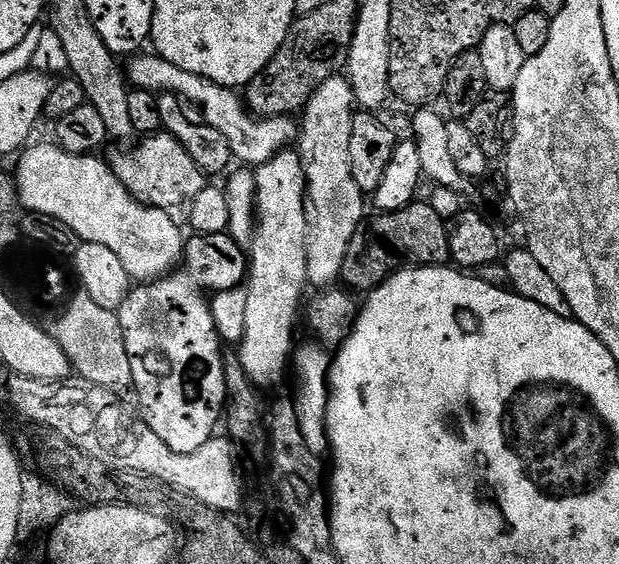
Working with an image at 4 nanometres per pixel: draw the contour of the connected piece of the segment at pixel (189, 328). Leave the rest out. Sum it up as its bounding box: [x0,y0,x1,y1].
[118,234,249,456]

